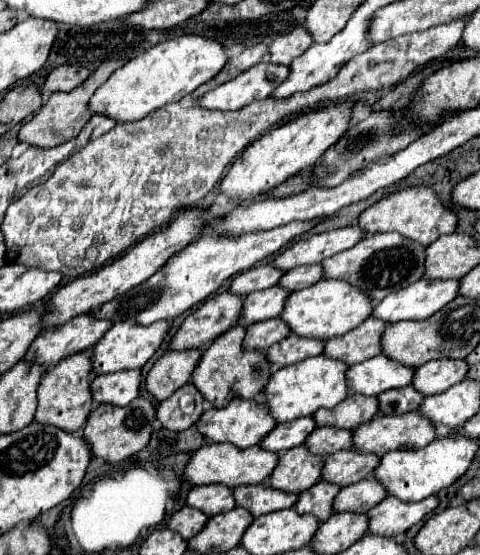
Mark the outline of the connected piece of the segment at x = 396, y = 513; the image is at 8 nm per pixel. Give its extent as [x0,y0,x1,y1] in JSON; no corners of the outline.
[367,496,437,538]

